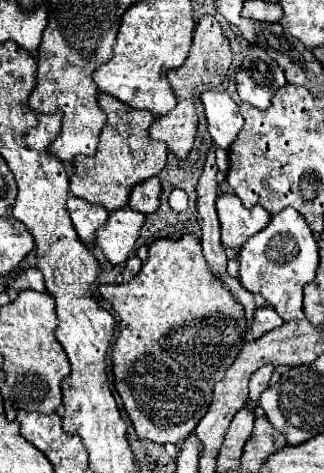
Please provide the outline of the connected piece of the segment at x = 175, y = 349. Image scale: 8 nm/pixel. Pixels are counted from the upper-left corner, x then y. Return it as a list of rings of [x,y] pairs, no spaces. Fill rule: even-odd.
[[[182,231],[178,239],[160,237],[152,241],[148,253],[148,261],[132,281],[98,287],[100,295],[120,317],[120,333],[112,351],[114,385],[140,439],[150,439],[158,445],[182,445],[186,435],[190,435],[202,415],[206,415],[214,383],[224,379],[242,343],[246,343],[246,317],[242,305],[226,291],[222,279],[210,271],[202,255],[200,237],[192,231]]]

